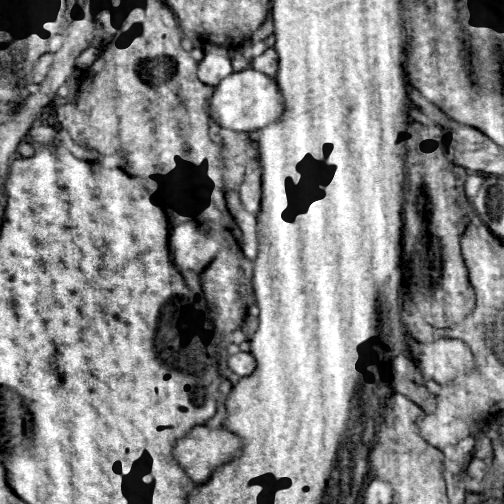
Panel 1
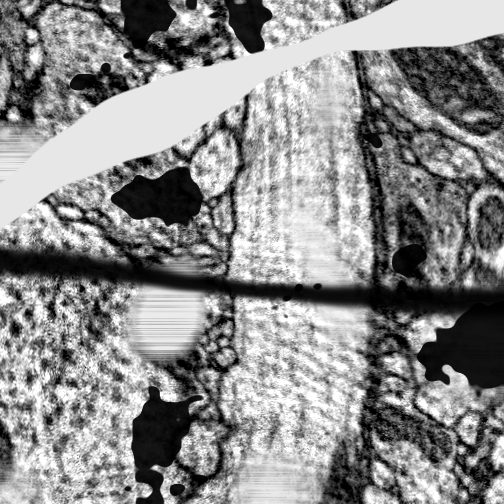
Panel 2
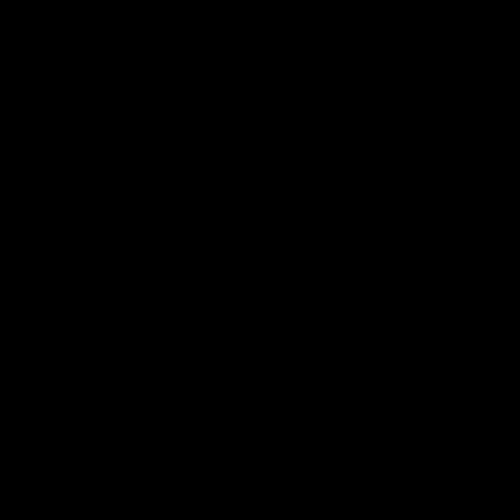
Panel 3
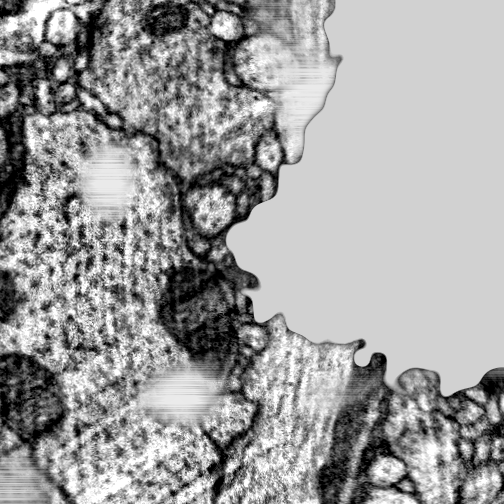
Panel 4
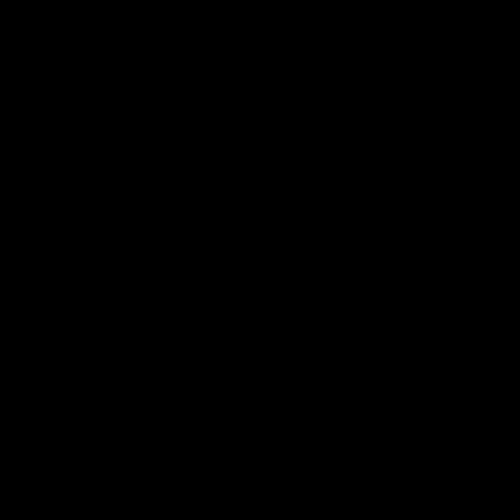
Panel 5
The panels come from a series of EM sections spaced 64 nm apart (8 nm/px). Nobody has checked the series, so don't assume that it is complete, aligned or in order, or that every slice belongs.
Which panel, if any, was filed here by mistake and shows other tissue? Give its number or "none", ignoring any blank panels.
none

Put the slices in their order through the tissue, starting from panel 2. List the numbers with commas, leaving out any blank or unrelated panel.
2, 1, 4

